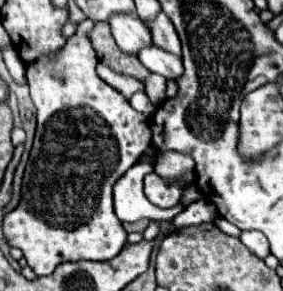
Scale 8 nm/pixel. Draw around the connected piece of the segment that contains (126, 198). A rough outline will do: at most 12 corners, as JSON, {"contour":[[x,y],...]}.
{"contour":[[151,163],[133,165],[113,185],[121,221],[169,221],[173,209],[159,209],[143,193]]}

